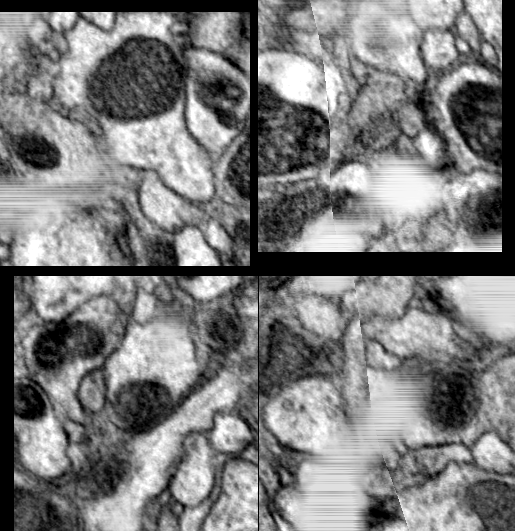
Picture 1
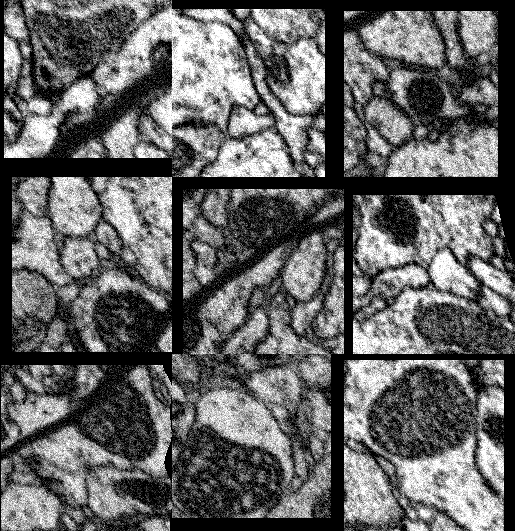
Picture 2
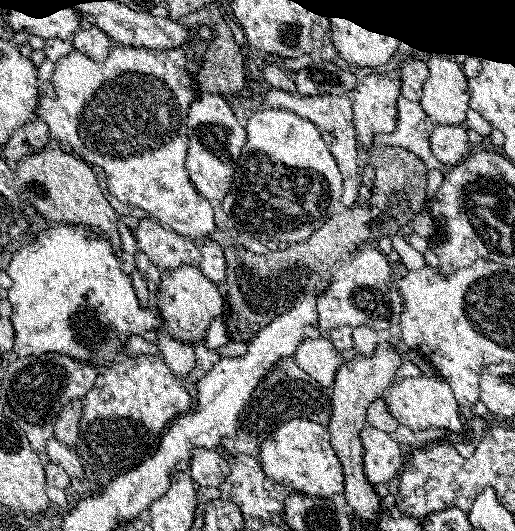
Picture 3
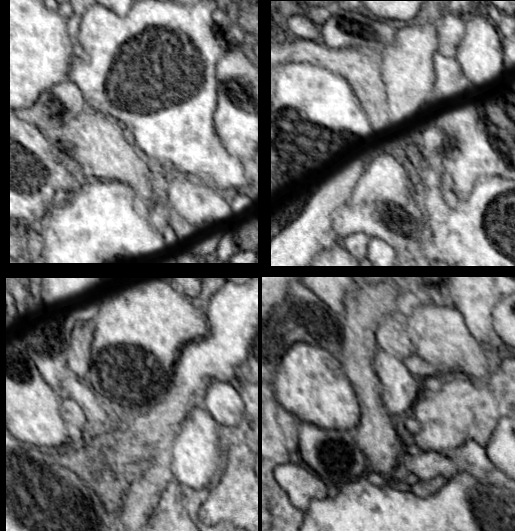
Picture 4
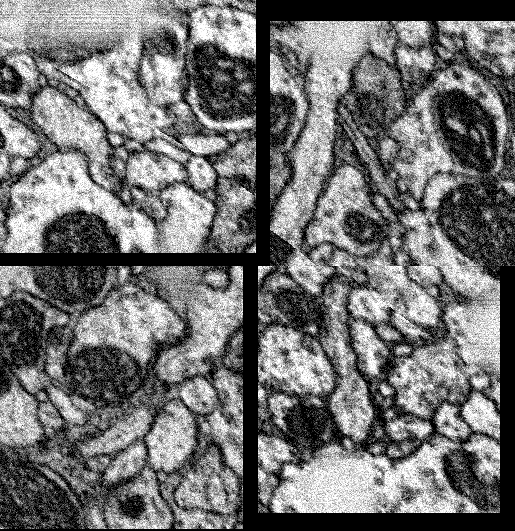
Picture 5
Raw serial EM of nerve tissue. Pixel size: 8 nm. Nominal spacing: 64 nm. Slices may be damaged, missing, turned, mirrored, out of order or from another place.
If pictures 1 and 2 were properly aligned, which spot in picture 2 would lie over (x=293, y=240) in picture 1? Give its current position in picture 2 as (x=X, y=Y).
(x=101, y=60)

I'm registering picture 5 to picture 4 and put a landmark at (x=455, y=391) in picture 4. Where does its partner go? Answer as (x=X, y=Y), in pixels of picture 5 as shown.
(x=426, y=354)

